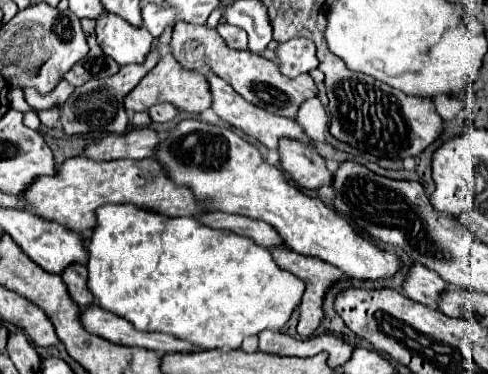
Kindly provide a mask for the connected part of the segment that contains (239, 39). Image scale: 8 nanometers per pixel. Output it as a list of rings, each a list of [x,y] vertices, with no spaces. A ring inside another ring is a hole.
[[[221,23],[221,25],[217,25],[217,31],[225,39],[227,47],[231,47],[231,49],[247,49],[247,33],[241,27]]]

